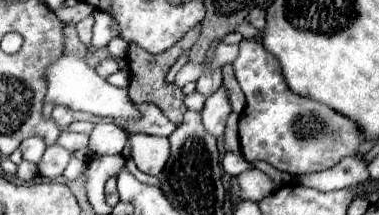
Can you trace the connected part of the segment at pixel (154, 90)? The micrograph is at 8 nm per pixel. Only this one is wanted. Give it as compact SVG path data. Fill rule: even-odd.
M201 24L191 29L190 32L177 43L177 45L173 45L171 49L167 49L167 51L163 51L163 53L159 53L159 55L151 55L151 53L147 53L145 49L137 47L135 43L129 45L129 53L127 53L125 61L127 61L127 65L129 65L129 73L131 73L129 97L133 99L133 103L143 103L143 101L155 103L171 123L175 123L175 125L181 123L181 117L183 117L185 111L187 111L185 105L183 105L183 97L185 97L185 95L183 95L183 91L181 91L179 87L169 85L165 77L167 77L167 71L171 69L171 65L175 63L175 59L179 57L179 53L185 51L185 49L189 49L189 47L195 43L195 39L199 37L200 32ZM181 111L183 111L183 115L181 115Z

